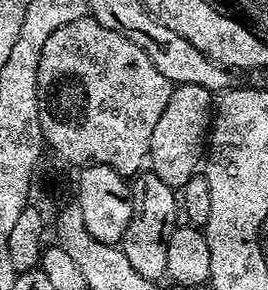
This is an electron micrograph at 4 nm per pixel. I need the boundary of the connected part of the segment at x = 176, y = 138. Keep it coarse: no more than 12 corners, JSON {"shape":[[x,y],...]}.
{"shape":[[174,87],[151,134],[151,173],[179,190],[198,173],[212,91]]}

